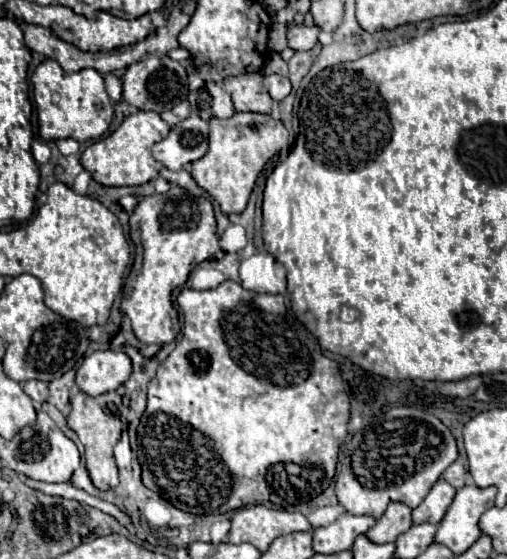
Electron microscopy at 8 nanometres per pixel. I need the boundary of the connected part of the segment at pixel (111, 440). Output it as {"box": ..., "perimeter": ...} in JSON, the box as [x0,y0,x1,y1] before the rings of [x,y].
{"box":[67,392,123,490],"perimeter":[[[83,392],[75,394],[71,400],[71,414],[67,416],[67,426],[75,430],[79,436],[81,444],[85,446],[85,460],[87,460],[87,470],[93,480],[93,484],[99,490],[111,490],[119,484],[119,474],[113,458],[113,448],[121,438],[123,432],[123,422],[121,422],[121,412],[123,412],[123,402],[117,392],[105,392],[101,396],[87,396]]]}

